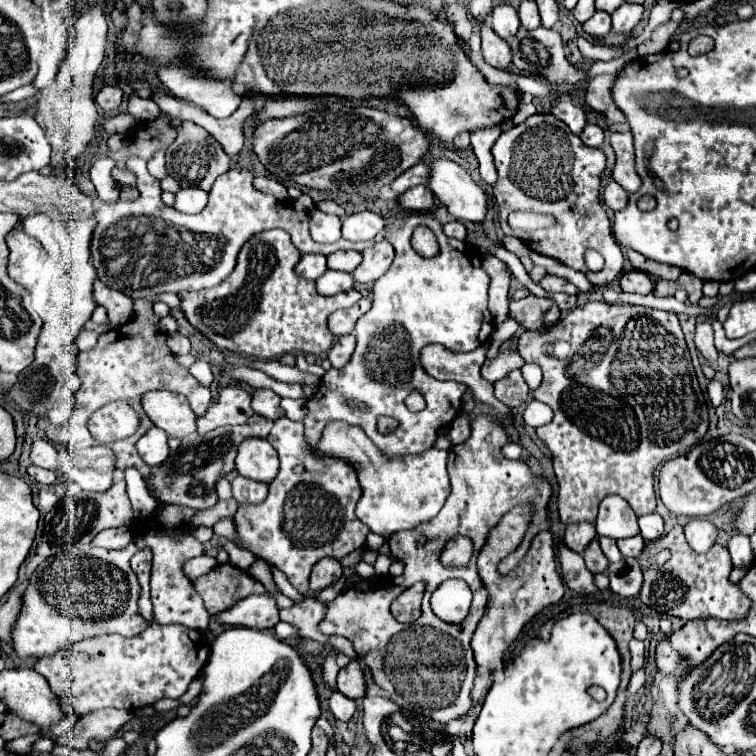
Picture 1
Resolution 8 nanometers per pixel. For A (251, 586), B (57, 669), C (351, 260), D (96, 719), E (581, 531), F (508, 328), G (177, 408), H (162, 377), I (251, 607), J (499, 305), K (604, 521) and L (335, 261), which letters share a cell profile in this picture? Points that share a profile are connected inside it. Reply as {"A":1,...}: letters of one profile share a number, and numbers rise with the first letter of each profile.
{"A":1,"B":2,"C":3,"D":4,"E":5,"F":6,"G":7,"H":8,"I":9,"J":10,"K":11,"L":3}

